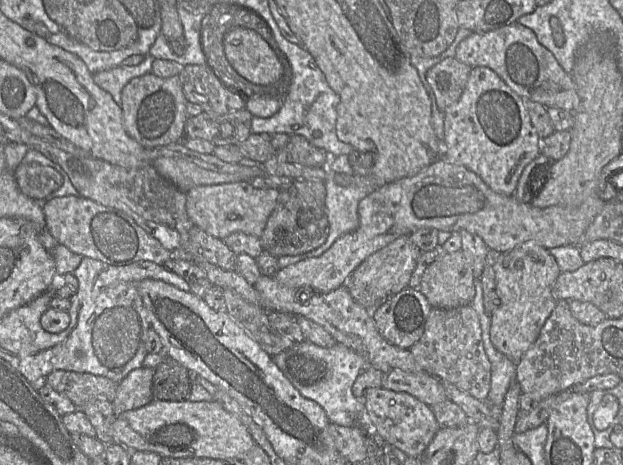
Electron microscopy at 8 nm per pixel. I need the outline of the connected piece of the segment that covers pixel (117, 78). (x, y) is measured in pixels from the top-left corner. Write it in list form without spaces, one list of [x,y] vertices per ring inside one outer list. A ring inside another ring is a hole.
[[[147,54],[144,60],[134,66],[117,66],[108,70],[94,73],[93,81],[101,89],[107,91],[116,102],[121,104],[121,92],[123,87],[134,77],[142,76],[151,72],[152,62],[155,59]]]

